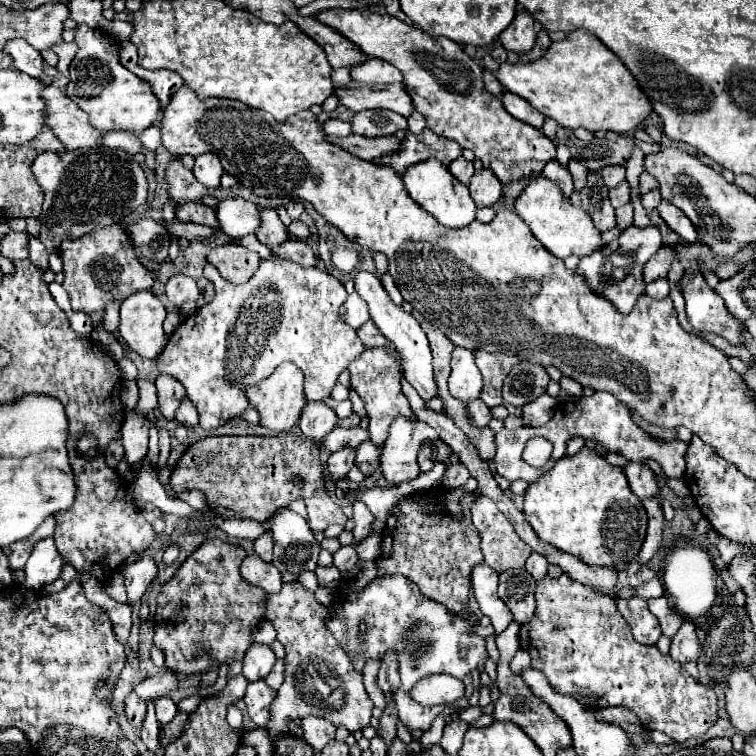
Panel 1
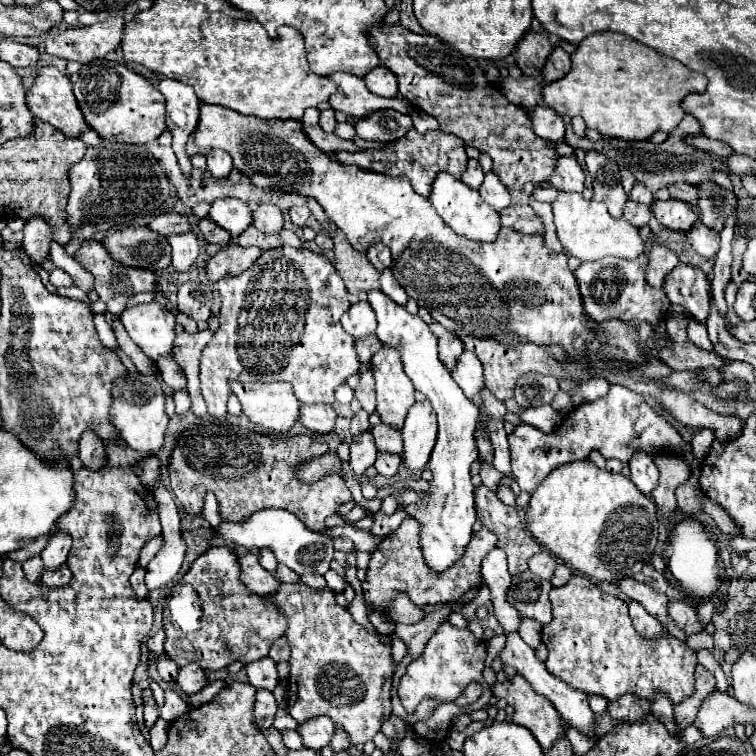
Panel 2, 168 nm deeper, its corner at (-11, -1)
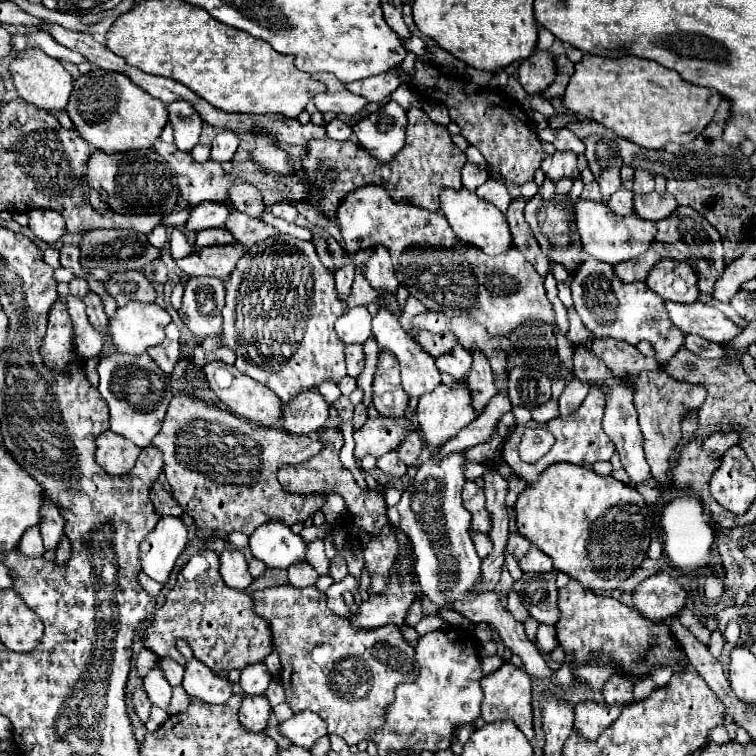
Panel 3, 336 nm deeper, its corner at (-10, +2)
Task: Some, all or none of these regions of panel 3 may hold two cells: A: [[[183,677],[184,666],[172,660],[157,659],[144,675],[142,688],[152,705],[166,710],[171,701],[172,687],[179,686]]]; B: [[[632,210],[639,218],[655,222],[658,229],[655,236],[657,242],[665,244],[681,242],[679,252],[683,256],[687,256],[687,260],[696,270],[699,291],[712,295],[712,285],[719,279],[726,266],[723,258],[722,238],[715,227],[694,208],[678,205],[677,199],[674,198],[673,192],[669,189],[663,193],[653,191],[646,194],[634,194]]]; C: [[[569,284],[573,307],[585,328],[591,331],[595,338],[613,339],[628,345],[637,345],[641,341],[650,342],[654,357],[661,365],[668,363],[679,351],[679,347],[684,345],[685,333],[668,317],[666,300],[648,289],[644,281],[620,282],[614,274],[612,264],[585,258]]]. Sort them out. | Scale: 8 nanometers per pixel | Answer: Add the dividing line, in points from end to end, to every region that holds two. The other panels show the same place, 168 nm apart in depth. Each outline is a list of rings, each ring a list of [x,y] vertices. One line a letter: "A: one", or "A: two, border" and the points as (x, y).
A: two, border (161, 660), (159, 664), (163, 675), (172, 686)
B: two, border (677, 204), (665, 217), (655, 222)
C: one

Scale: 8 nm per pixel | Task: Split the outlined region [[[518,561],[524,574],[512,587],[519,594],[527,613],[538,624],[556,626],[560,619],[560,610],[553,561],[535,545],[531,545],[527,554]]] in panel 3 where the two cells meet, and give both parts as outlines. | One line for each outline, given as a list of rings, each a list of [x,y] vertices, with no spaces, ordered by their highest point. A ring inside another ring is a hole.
[[[535,545],[529,547],[527,554],[519,560],[519,568],[524,573],[547,573],[554,571],[553,561],[547,557],[547,554],[538,550]]]
[[[556,571],[540,574],[524,573],[512,586],[519,594],[527,613],[538,624],[554,627],[559,622],[559,589],[556,586],[556,576]]]

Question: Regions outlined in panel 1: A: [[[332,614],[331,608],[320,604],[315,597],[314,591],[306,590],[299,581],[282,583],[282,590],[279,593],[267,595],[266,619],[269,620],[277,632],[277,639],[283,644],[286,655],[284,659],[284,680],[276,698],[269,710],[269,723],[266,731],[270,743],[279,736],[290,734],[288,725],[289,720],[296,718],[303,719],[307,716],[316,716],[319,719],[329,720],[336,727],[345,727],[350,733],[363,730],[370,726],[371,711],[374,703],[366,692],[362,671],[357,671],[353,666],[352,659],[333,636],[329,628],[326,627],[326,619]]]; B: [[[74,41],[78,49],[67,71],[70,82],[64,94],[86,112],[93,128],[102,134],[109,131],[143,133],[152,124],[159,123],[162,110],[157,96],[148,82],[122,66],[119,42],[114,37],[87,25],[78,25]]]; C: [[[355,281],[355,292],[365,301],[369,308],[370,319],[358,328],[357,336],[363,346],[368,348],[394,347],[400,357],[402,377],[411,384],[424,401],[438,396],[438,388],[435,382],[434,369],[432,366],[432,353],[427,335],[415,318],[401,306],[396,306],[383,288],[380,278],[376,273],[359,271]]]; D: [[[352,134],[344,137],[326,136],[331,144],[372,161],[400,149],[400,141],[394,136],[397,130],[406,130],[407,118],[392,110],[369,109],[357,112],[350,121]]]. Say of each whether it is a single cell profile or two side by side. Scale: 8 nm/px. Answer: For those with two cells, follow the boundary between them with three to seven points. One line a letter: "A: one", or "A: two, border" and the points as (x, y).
A: one
B: one
C: two, border (370, 319), (380, 333), (390, 346)
D: two, border (352, 133), (365, 136), (393, 135)

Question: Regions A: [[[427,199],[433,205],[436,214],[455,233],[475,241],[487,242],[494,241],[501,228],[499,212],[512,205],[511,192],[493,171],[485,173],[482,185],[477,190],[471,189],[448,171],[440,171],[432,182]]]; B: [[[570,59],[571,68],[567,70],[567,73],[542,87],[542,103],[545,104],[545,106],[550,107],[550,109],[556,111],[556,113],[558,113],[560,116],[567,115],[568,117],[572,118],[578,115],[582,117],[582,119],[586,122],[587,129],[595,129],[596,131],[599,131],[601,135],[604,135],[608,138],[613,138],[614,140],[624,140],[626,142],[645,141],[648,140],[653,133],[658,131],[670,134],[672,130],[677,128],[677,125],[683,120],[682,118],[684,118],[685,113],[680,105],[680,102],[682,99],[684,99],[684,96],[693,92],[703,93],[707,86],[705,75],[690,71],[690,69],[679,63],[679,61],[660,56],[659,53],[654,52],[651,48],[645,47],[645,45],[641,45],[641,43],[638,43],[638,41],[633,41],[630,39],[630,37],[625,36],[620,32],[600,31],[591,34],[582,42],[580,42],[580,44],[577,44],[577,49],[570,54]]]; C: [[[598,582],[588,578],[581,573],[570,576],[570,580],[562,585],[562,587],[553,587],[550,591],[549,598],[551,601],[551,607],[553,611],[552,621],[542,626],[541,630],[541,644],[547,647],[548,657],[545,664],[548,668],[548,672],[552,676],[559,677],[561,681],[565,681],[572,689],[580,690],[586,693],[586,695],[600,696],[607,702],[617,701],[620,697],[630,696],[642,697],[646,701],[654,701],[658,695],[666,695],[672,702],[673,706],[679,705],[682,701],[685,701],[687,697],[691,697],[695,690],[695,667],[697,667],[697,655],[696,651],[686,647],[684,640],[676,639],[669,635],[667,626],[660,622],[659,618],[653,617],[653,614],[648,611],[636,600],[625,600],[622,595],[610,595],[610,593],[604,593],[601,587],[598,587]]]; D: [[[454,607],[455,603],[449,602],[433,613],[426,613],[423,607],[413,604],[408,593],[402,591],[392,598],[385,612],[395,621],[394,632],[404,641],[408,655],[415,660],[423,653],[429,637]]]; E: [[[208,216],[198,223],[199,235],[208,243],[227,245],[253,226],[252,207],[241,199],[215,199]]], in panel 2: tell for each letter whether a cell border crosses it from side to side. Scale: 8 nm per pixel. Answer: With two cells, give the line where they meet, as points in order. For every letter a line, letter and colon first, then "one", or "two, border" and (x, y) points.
A: two, border (477, 189), (479, 195), (498, 212)
B: one
C: two, border (628, 601), (626, 603), (628, 616), (636, 631), (650, 640), (668, 635)
D: two, border (427, 613), (416, 622), (395, 624)
E: two, border (208, 216), (225, 228), (234, 239)

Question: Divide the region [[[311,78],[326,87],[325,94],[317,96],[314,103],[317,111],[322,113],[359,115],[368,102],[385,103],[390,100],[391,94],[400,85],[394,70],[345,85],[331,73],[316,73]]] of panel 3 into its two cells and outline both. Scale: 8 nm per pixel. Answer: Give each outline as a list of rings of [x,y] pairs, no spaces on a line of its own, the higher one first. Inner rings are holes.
[[[389,70],[389,72],[384,74],[378,74],[364,78],[364,80],[347,83],[344,87],[348,92],[366,98],[367,103],[385,103],[390,100],[391,94],[397,90],[399,85],[399,77],[394,70]]]
[[[322,72],[311,75],[311,78],[326,87],[325,94],[315,98],[314,104],[318,112],[359,115],[365,108],[367,99],[348,92],[335,75]]]

